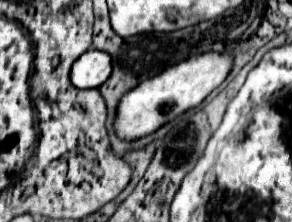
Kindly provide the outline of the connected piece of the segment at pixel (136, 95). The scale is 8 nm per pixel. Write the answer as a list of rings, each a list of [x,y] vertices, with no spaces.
[[[206,52],[200,56],[192,56],[190,60],[184,60],[180,64],[174,64],[172,68],[166,68],[164,72],[160,72],[150,80],[144,80],[134,90],[124,94],[124,98],[120,100],[118,118],[116,118],[118,136],[124,140],[142,138],[158,130],[162,124],[174,120],[188,108],[198,106],[214,88],[218,88],[224,82],[230,68],[232,68],[230,56]]]

